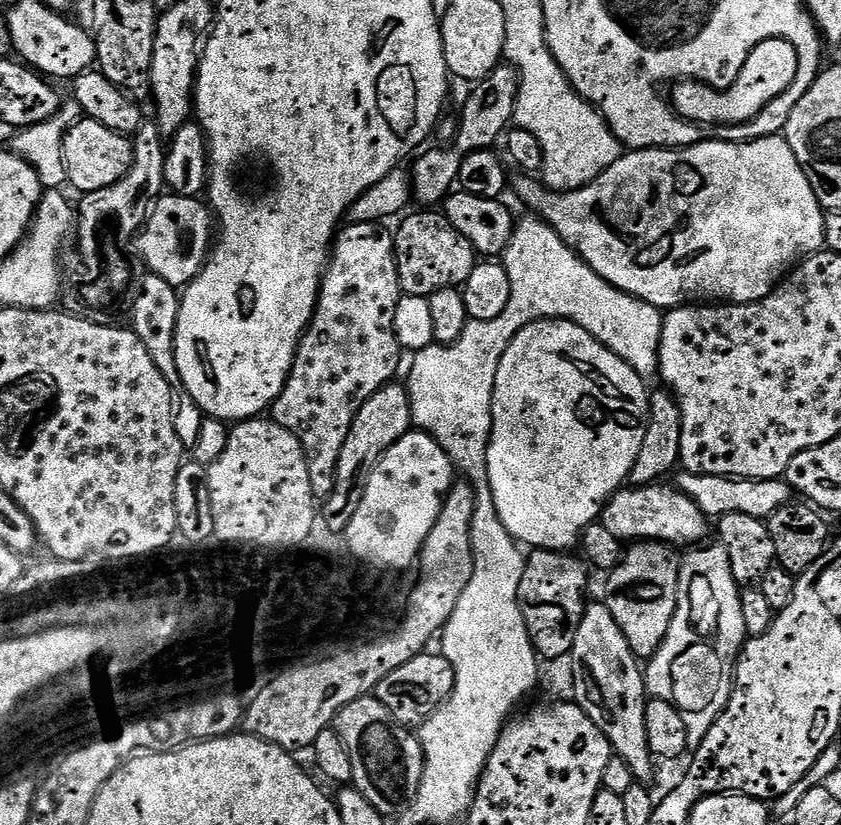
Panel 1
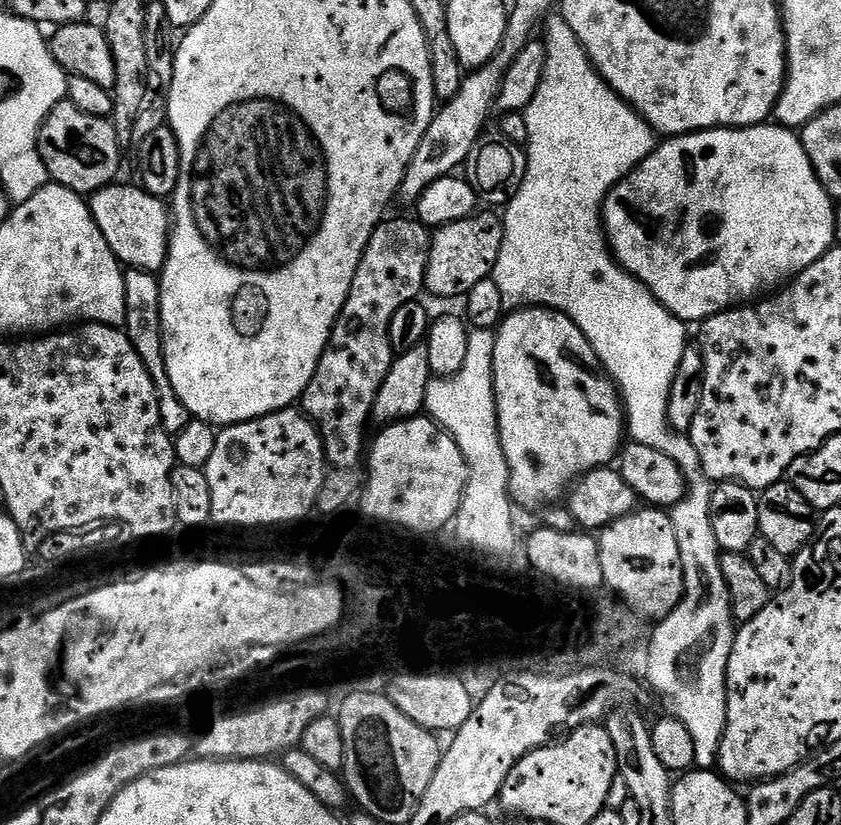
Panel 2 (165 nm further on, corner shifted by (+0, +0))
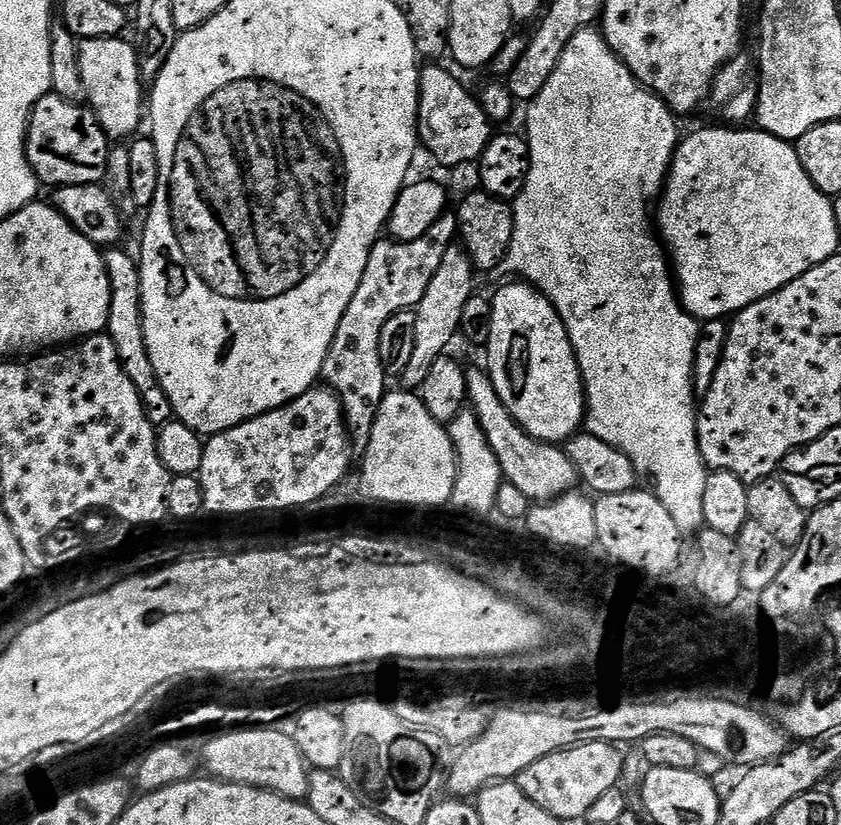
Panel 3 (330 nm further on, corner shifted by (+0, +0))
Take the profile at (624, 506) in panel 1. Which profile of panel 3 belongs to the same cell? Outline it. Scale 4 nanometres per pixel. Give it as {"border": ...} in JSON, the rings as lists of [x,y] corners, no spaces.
{"border":[[[469,367],[467,373],[467,403],[474,409],[478,422],[490,442],[492,459],[495,460],[501,477],[507,483],[518,486],[518,490],[522,490],[529,502],[557,500],[559,496],[573,491],[582,479],[574,462],[570,462],[567,451],[555,444],[535,440],[525,428],[521,428],[510,414],[510,410],[506,410],[502,398],[498,398],[498,390],[494,390],[492,377],[483,367]]]}

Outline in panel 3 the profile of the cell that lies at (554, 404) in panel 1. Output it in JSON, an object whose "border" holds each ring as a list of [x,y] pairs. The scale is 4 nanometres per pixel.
{"border":[[[508,282],[491,297],[492,321],[490,338],[486,345],[488,364],[486,371],[492,377],[498,398],[510,410],[510,414],[521,428],[535,438],[550,444],[567,442],[581,431],[586,420],[586,401],[584,399],[584,376],[576,361],[576,352],[568,337],[566,326],[556,312],[554,305],[540,291],[527,282]]]}

